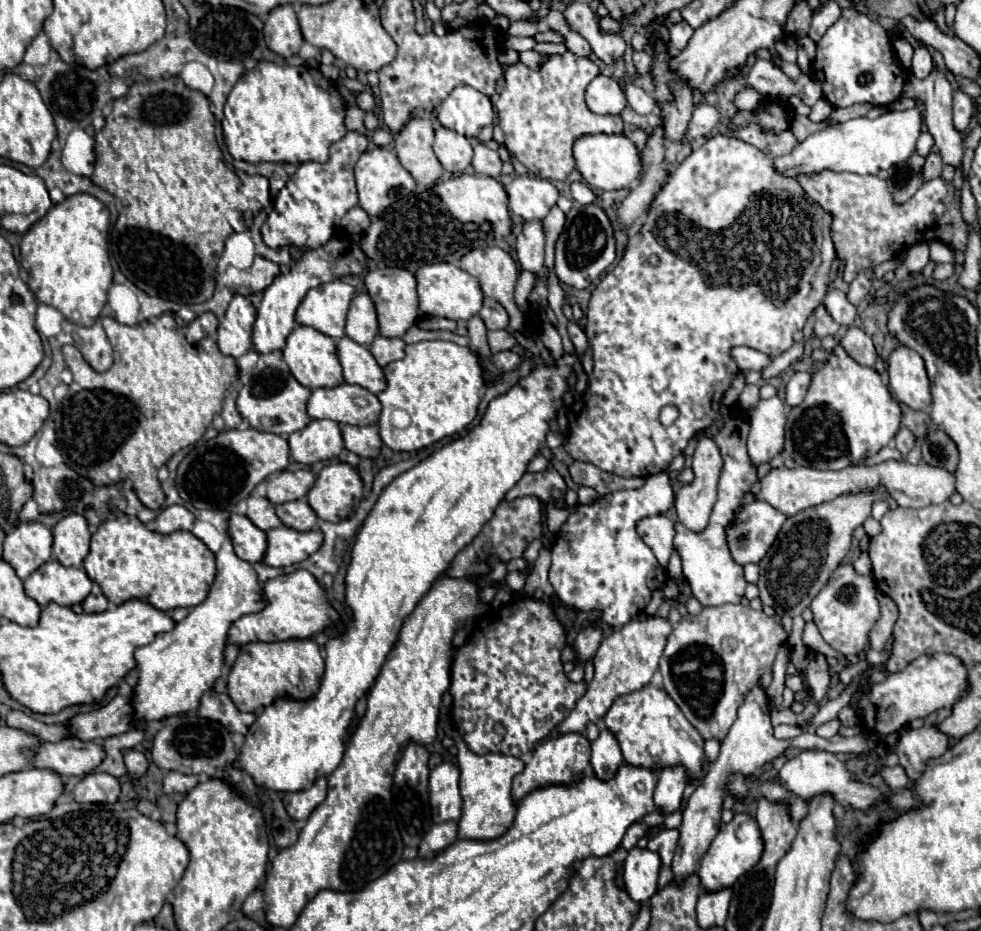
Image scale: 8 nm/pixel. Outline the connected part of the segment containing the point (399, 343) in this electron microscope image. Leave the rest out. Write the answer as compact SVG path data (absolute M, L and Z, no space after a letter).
M376 336L376 340L370 344L370 352L374 354L374 358L380 366L386 366L394 360L404 358L404 346L406 346L406 342L402 338Z

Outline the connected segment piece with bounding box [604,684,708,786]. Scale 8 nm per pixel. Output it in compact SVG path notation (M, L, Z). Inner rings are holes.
M648 684L648 688L642 688L640 692L632 692L632 696L620 696L620 700L606 712L604 726L616 736L624 762L630 766L650 770L682 766L688 782L694 786L698 786L708 772L708 766L704 764L704 738L686 720L676 702L654 684Z

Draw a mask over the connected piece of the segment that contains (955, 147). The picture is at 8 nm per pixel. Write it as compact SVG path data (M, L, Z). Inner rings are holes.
M934 68L926 78L910 78L904 84L904 96L920 100L924 106L924 122L928 126L928 132L934 136L936 146L940 148L940 156L944 164L952 164L954 168L960 168L962 164L962 134L954 130L952 126L952 86L946 78L946 72L940 68Z

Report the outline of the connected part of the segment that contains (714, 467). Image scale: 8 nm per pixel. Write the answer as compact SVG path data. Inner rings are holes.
M700 438L696 452L694 452L694 460L692 460L692 470L696 474L694 482L688 486L682 486L680 492L676 494L676 512L678 512L678 520L692 532L702 532L708 524L712 506L716 502L716 480L720 476L720 452L714 444L712 438Z

